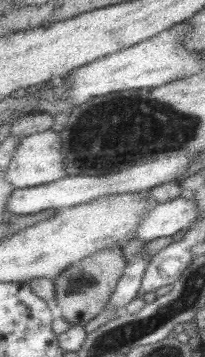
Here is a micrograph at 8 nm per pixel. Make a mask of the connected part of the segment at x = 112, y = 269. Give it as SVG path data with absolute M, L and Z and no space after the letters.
M112 247L97 251L97 254L89 255L89 258L61 272L54 281L57 291L56 305L61 309L62 317L72 326L86 326L106 311L127 267L128 260L123 255L122 247Z

